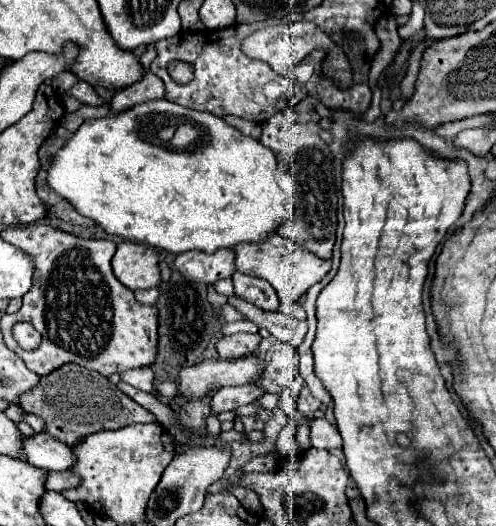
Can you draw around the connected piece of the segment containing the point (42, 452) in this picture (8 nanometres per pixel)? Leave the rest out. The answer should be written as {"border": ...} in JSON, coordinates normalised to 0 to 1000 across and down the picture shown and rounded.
{"border":[[[93,821],[44,829],[48,875],[89,894],[137,894],[149,882],[145,852],[109,837]]]}

